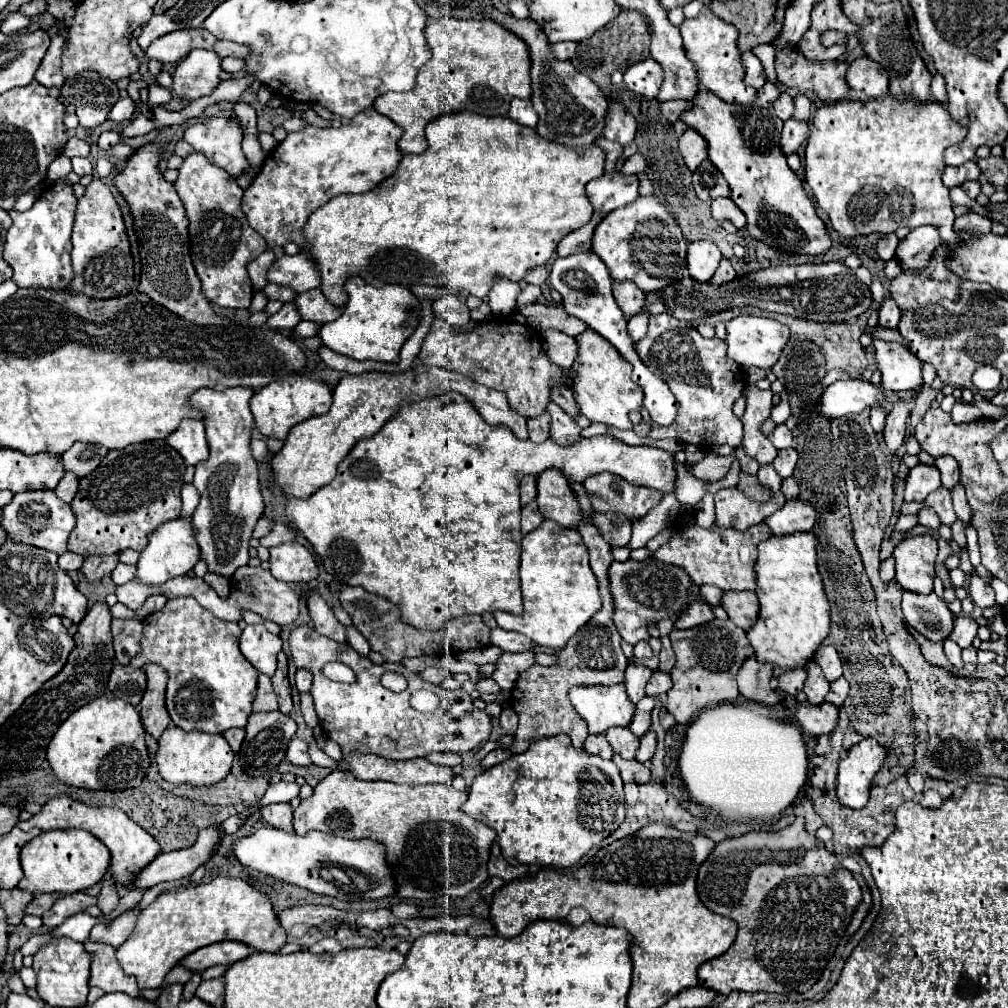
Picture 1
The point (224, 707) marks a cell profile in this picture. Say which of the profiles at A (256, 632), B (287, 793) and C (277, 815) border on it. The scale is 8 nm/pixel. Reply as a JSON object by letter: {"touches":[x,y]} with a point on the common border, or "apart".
{"A":{"touches":[244,655]},"B":"apart","C":"apart"}

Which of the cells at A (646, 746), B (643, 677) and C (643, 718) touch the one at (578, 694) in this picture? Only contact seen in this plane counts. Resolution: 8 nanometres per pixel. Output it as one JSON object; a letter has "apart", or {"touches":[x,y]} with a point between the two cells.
{"A":"apart","B":{"touches":[627,695]},"C":{"touches":[632,716]}}

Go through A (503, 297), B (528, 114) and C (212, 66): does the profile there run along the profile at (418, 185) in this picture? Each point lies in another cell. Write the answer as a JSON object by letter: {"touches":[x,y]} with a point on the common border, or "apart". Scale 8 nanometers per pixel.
{"A":{"touches":[499,280]},"B":{"touches":[520,123]},"C":"apart"}

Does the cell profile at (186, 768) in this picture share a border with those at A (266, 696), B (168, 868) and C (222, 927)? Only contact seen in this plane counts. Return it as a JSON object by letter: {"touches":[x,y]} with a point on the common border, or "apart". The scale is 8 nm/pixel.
{"A":"apart","B":"apart","C":"apart"}

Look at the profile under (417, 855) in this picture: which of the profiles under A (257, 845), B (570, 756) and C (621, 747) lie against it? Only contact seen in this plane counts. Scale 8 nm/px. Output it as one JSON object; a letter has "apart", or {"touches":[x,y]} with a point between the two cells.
{"A":{"touches":[358,838]},"B":{"touches":[477,819]},"C":"apart"}

